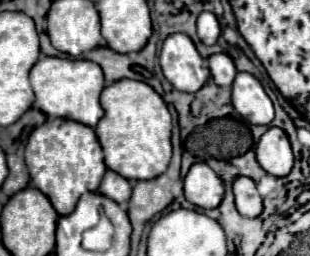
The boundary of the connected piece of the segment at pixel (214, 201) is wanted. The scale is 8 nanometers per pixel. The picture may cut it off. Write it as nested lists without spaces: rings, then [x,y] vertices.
[[[195,163],[187,177],[183,179],[185,199],[203,209],[219,207],[223,199],[223,181],[221,177],[205,163]]]

